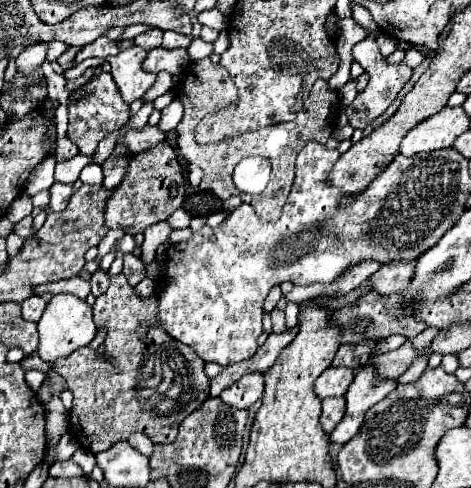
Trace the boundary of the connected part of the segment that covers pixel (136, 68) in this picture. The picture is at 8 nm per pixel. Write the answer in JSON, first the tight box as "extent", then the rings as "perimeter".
{"extent":[106,45,156,103],"perimeter":[[[132,45],[130,49],[124,49],[118,55],[106,59],[112,65],[114,83],[120,89],[120,95],[122,95],[122,99],[126,103],[142,99],[144,93],[156,81],[154,73],[146,73],[142,69],[144,57],[146,57],[146,51],[138,49],[136,45]]]}

